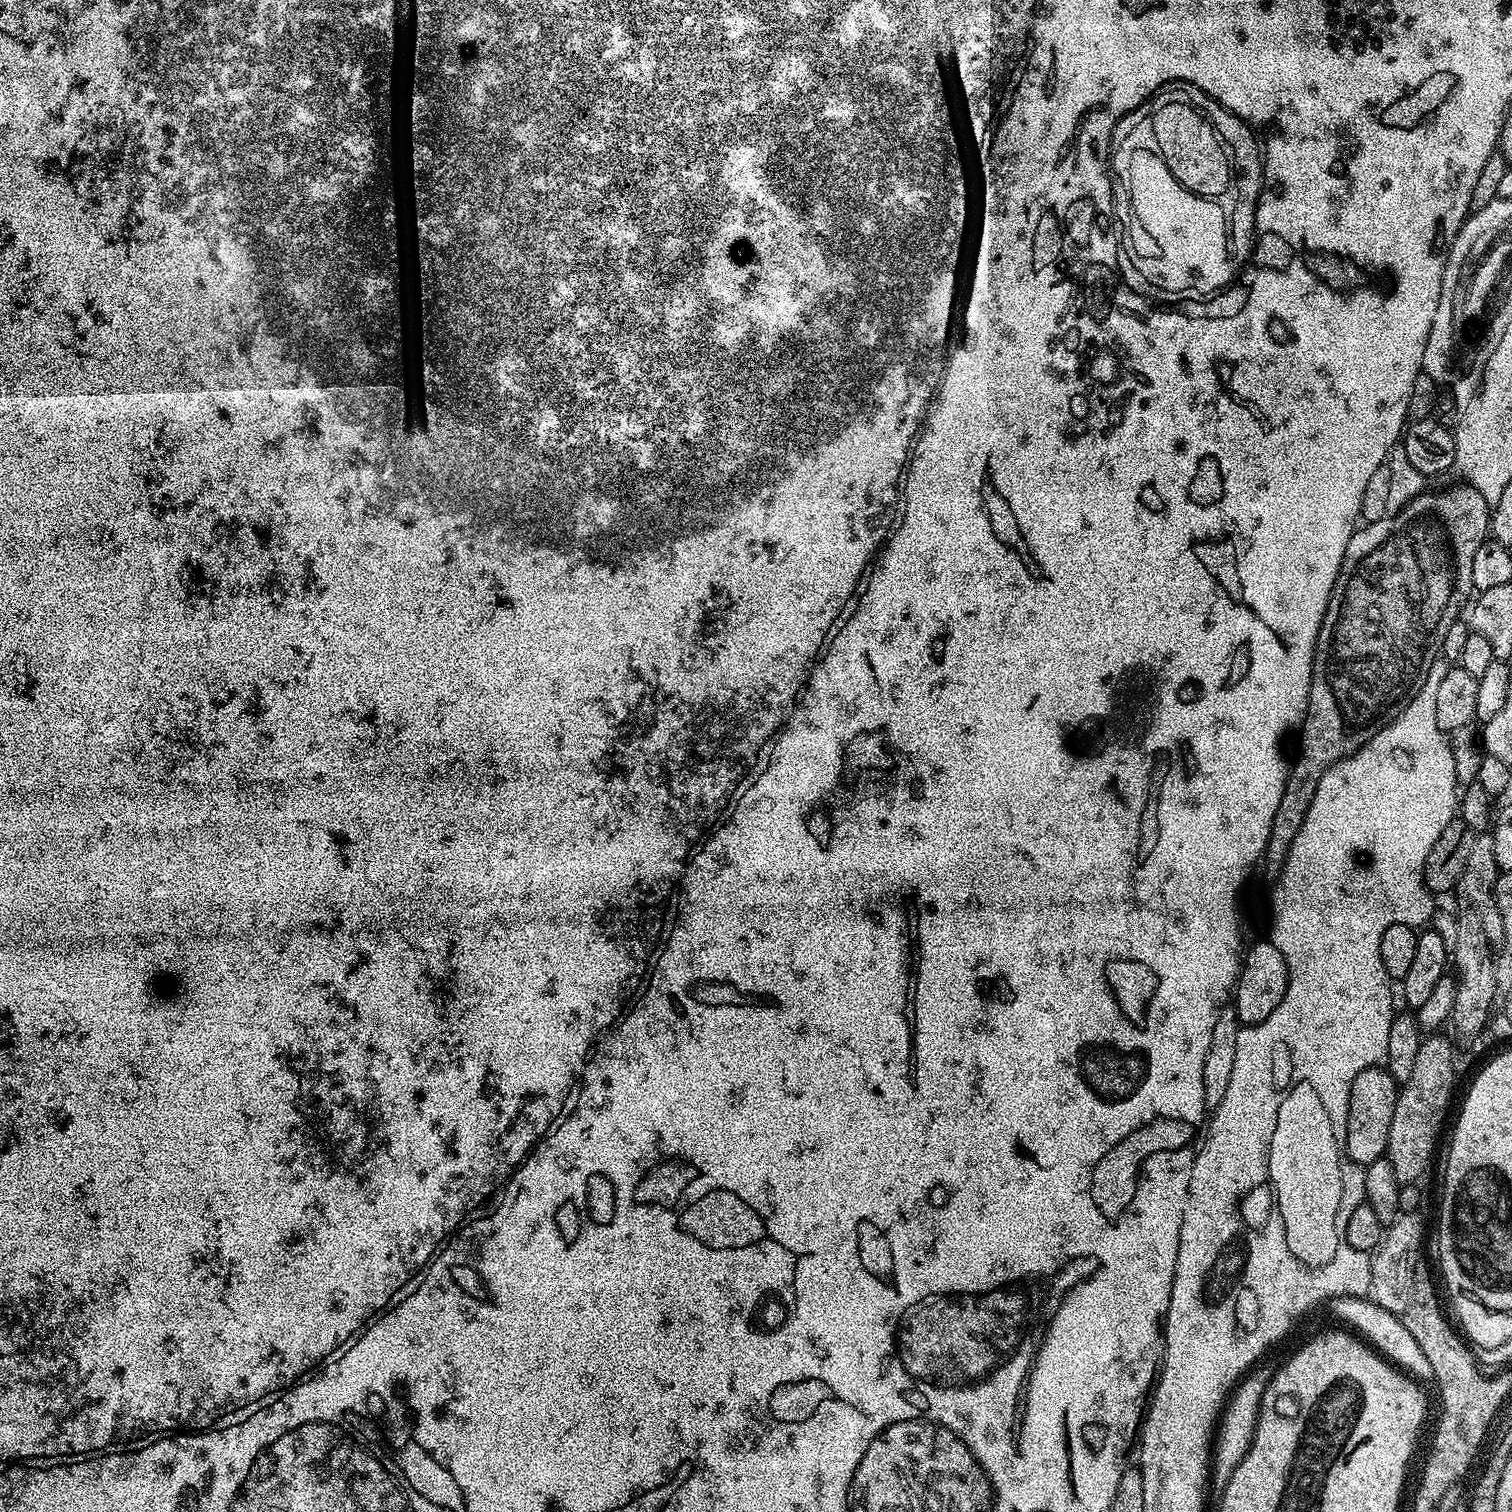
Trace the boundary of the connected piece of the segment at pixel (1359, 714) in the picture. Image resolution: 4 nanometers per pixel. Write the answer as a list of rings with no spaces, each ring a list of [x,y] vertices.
[[[1466,482],[1459,483],[1454,485],[1453,488],[1444,488],[1441,492],[1425,490],[1395,514],[1389,514],[1382,517],[1381,520],[1365,523],[1363,526],[1357,527],[1352,533],[1350,542],[1346,546],[1346,554],[1342,558],[1340,573],[1334,582],[1334,590],[1330,594],[1330,602],[1326,606],[1326,614],[1322,618],[1322,626],[1318,630],[1316,649],[1312,659],[1312,685],[1308,699],[1308,715],[1304,717],[1304,722],[1298,729],[1300,753],[1297,754],[1296,761],[1294,759],[1291,761],[1288,781],[1282,790],[1282,802],[1278,802],[1278,810],[1274,814],[1272,837],[1268,839],[1268,844],[1264,848],[1263,859],[1268,860],[1268,868],[1272,871],[1272,874],[1279,873],[1280,868],[1284,865],[1286,854],[1290,850],[1292,840],[1298,834],[1306,810],[1314,798],[1316,783],[1320,781],[1322,774],[1326,774],[1326,770],[1337,764],[1342,758],[1357,752],[1361,744],[1365,744],[1373,734],[1385,728],[1400,713],[1401,706],[1411,700],[1413,690],[1424,683],[1424,675],[1430,670],[1433,660],[1441,655],[1446,630],[1450,630],[1450,626],[1454,626],[1454,622],[1461,619],[1462,613],[1473,595],[1470,565],[1474,562],[1474,553],[1478,551],[1478,546],[1482,546],[1482,542],[1489,539],[1490,506],[1478,490],[1474,490]]]

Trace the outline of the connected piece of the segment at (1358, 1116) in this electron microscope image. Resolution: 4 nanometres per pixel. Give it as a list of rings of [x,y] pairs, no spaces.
[[[1387,1067],[1367,1068],[1357,1074],[1350,1086],[1350,1102],[1348,1103],[1348,1119],[1346,1121],[1348,1129],[1342,1132],[1342,1144],[1346,1149],[1347,1159],[1352,1160],[1355,1164],[1367,1166],[1375,1160],[1381,1159],[1387,1153],[1388,1139],[1390,1138],[1390,1118],[1394,1118],[1397,1095],[1398,1082],[1388,1073]]]

